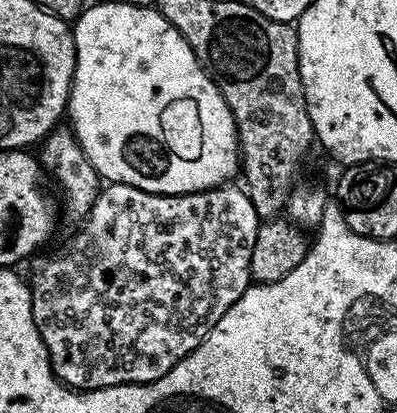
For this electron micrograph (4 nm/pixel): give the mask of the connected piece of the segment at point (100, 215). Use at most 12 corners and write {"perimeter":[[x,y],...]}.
{"perimeter":[[109,183],[28,274],[62,385],[165,377],[251,284],[226,183]]}

